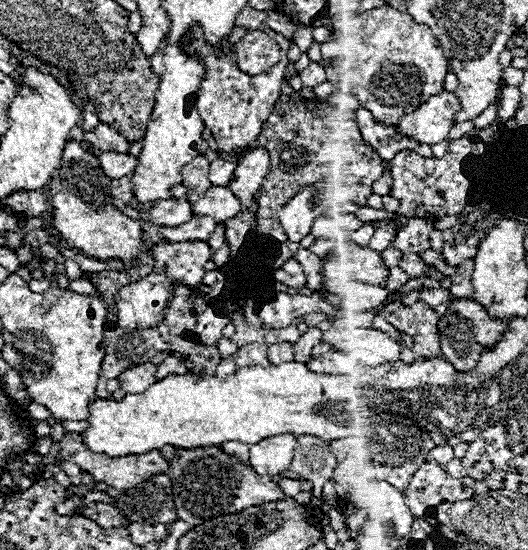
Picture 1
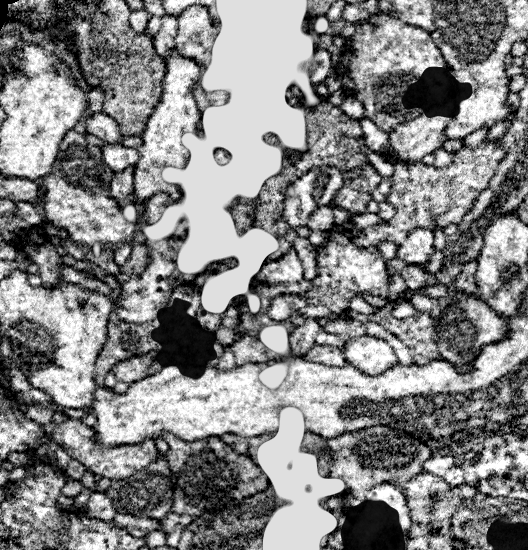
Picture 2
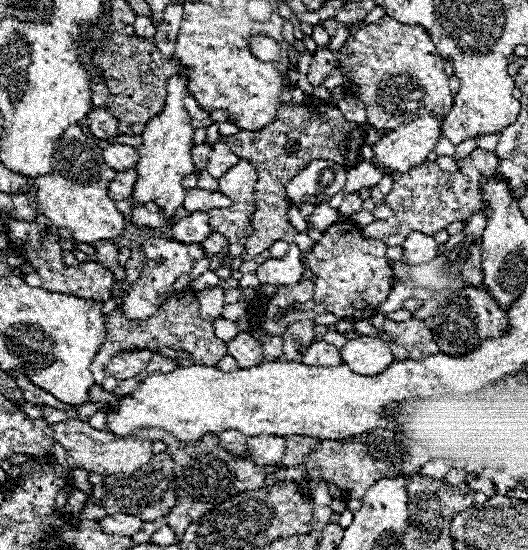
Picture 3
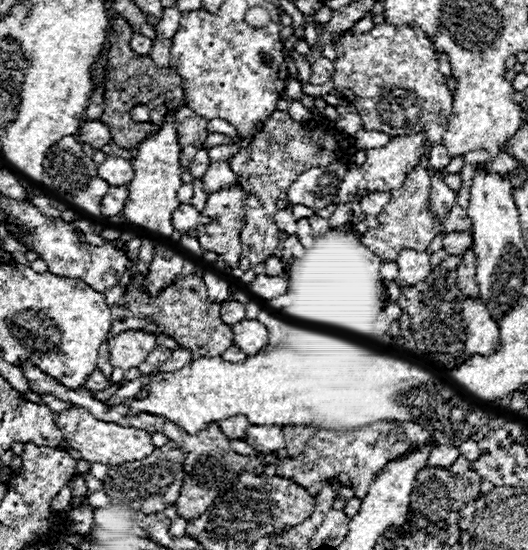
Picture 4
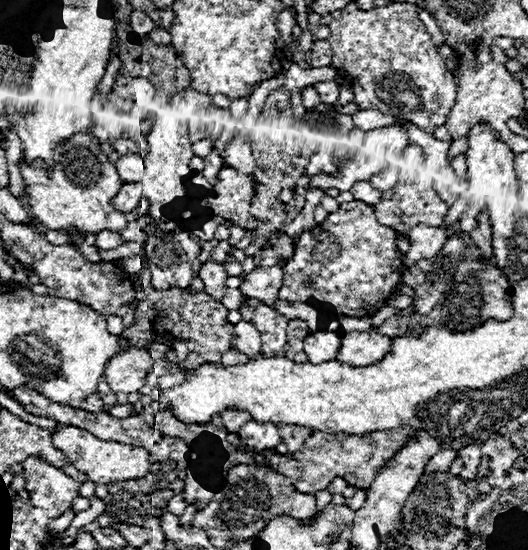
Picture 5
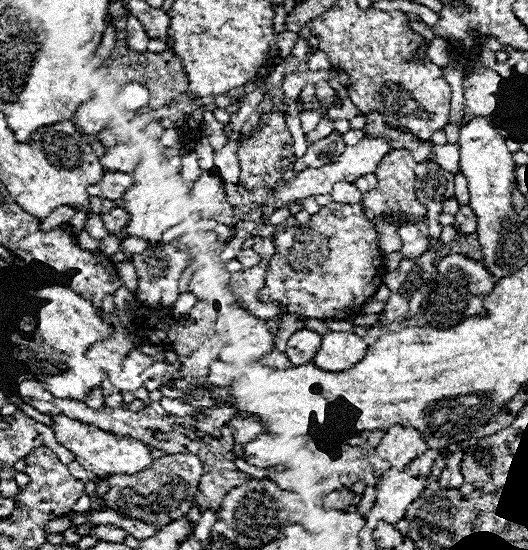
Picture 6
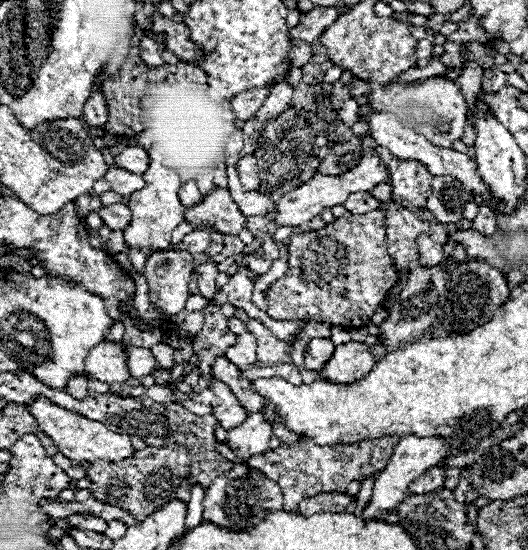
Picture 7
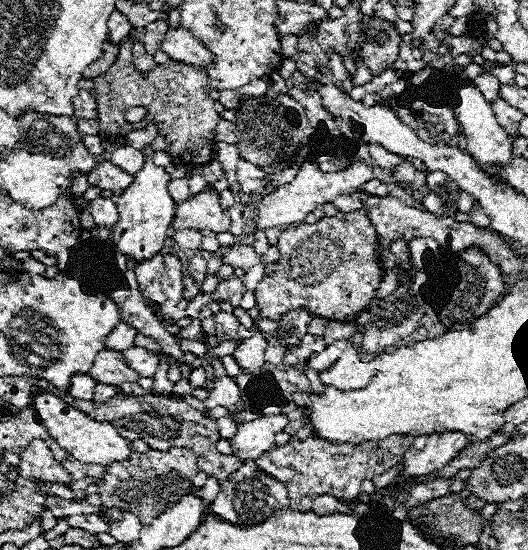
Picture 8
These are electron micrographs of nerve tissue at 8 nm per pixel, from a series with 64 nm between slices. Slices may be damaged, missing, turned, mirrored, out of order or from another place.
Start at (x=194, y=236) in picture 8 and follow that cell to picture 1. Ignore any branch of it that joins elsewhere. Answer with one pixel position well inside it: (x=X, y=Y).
(x=198, y=229)

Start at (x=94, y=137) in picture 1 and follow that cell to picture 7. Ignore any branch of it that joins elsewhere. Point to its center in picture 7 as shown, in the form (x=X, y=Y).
(x=95, y=113)

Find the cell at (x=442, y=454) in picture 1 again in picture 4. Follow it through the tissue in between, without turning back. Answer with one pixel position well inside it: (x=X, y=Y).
(x=443, y=457)

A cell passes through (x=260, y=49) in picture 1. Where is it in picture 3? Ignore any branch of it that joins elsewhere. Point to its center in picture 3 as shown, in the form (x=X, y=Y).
(x=265, y=48)

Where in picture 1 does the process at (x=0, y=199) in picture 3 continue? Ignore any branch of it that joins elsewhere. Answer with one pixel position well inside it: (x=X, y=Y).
(x=3, y=221)

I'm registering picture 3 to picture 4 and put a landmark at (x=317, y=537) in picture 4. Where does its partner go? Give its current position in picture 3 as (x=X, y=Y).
(x=313, y=545)

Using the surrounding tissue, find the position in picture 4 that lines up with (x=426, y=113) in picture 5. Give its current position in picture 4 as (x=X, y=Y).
(x=430, y=135)

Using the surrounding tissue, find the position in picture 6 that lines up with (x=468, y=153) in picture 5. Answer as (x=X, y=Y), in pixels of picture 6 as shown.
(x=462, y=157)

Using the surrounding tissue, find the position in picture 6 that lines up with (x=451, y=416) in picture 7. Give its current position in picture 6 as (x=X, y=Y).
(x=437, y=407)

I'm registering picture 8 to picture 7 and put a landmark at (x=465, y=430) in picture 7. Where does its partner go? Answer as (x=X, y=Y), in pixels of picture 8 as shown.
(x=473, y=433)

